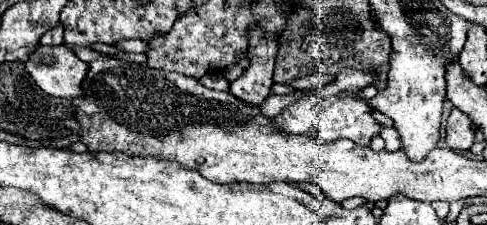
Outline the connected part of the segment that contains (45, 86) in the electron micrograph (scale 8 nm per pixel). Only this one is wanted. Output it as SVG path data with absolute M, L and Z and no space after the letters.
M38 46L26 62L26 72L50 96L80 98L88 64L66 46Z

